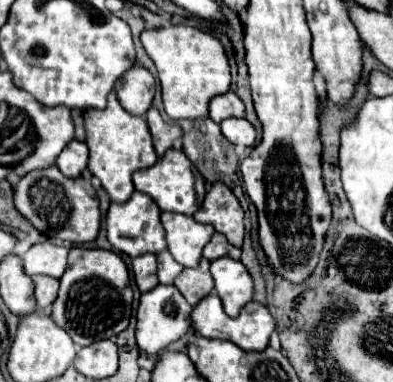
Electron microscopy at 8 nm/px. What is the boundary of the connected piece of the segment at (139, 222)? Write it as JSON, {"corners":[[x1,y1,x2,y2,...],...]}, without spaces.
{"corners":[[135,191,127,203,111,203,107,211,107,223,105,223,107,239,115,251,121,251,129,257,165,251,167,241,165,241,165,231,159,217,161,217,161,211,155,205,155,201,149,195]]}

